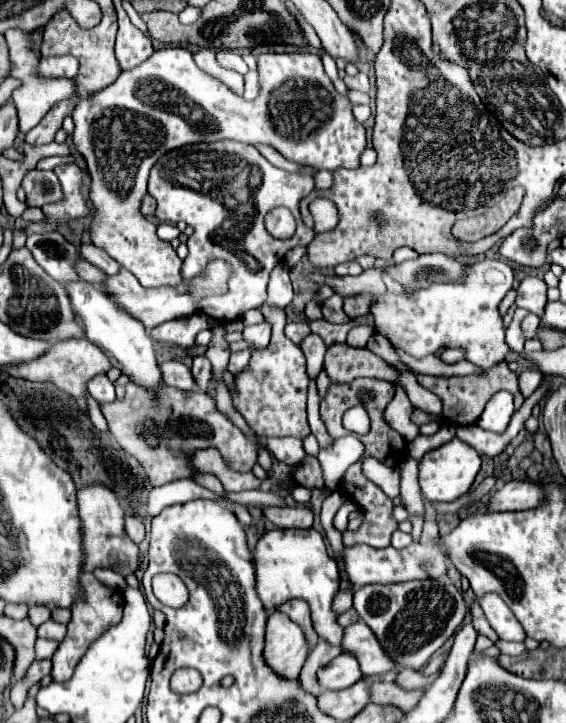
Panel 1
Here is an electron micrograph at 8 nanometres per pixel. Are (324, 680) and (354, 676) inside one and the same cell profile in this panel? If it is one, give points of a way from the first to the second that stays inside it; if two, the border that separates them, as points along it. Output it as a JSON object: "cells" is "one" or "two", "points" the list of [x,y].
{"cells":"one","points":[[328,681]]}

